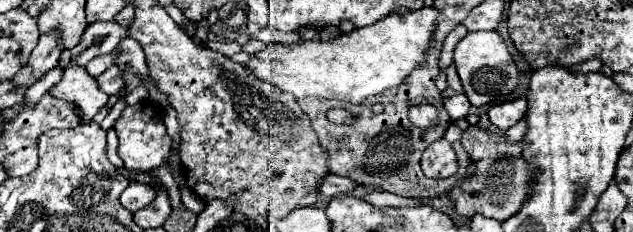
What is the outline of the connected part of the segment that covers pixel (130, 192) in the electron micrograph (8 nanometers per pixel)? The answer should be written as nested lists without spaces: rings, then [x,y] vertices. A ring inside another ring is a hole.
[[[132,182],[120,196],[120,204],[130,210],[132,214],[144,206],[148,206],[154,198],[154,190],[148,188],[148,184],[140,184],[140,182]]]

